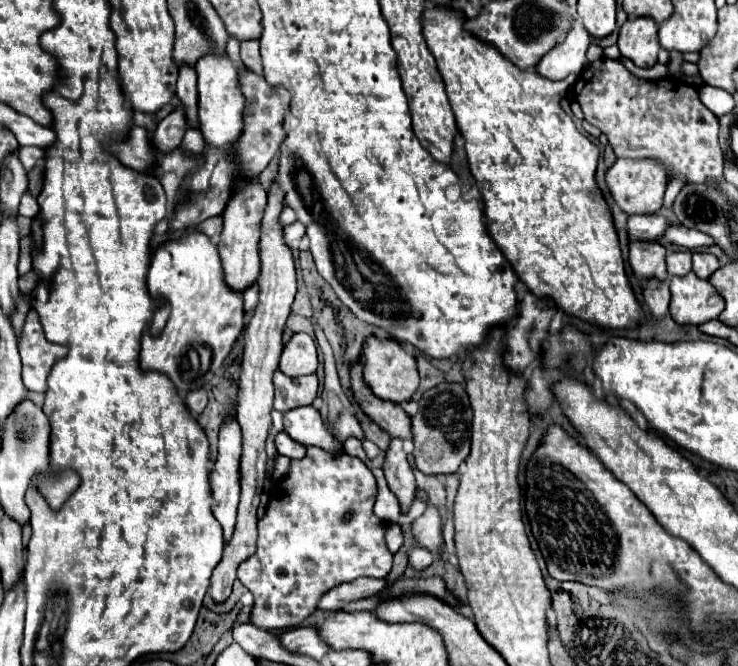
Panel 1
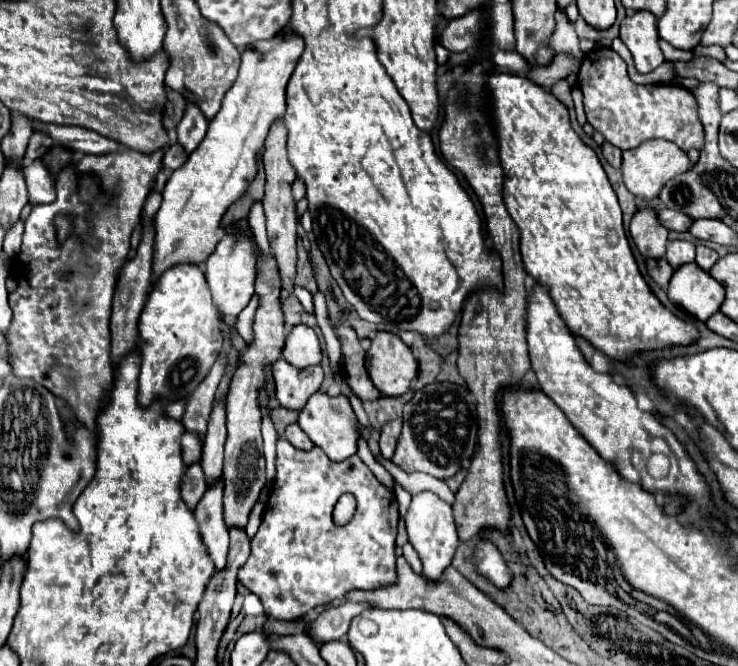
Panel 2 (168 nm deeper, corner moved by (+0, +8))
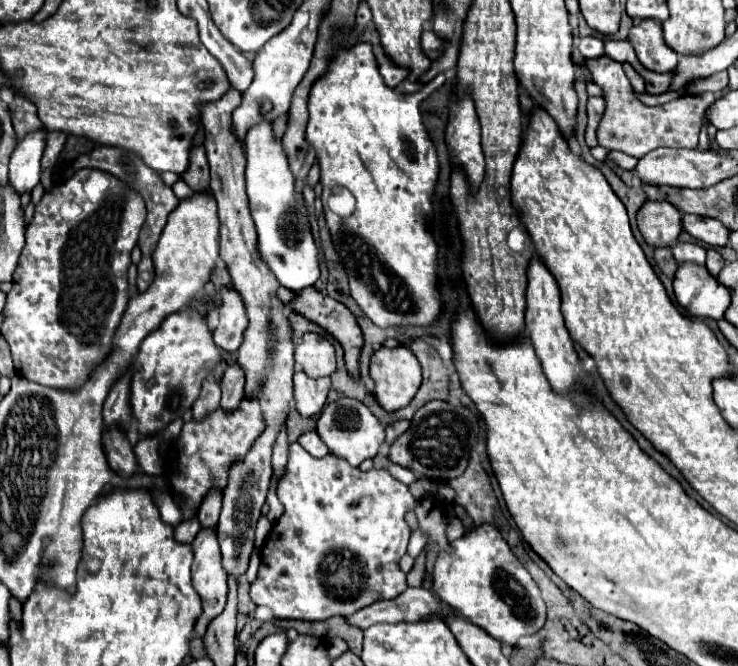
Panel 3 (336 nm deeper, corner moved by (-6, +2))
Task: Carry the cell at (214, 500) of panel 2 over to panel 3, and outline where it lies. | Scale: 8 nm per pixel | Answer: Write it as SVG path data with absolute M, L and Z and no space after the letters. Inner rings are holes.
M200 530L192 542L194 564L192 564L192 586L202 600L202 614L194 626L194 632L204 636L208 624L222 614L226 606L226 572L222 568L220 546L214 530Z

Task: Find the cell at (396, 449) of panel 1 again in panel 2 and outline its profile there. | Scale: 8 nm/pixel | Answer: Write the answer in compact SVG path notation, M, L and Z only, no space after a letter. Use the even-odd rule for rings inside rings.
M392 420L392 422L382 426L382 432L380 432L380 452L382 452L384 458L392 460L400 432L402 432L402 420Z

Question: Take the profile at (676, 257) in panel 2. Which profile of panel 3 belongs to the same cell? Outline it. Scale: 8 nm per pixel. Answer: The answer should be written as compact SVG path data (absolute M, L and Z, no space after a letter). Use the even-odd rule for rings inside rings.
M678 242L672 248L672 254L676 258L676 262L696 262L696 264L704 264L706 258L706 250L694 242Z

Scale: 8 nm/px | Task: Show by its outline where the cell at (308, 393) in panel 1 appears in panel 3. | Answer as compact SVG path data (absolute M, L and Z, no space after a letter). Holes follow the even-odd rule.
M304 372L294 374L294 398L296 410L302 416L316 416L322 412L326 404L326 396L330 392L330 378L310 378Z

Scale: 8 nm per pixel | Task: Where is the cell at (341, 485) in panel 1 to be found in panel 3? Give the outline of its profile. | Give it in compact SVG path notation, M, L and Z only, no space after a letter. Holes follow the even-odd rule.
M298 442L290 444L290 456L288 456L288 466L286 466L286 474L284 478L280 480L278 484L278 498L280 502L284 504L284 514L280 520L274 522L270 534L268 534L268 542L264 544L262 552L260 552L260 570L258 570L258 578L256 582L250 586L250 596L252 600L258 604L258 606L268 606L272 610L272 614L276 618L294 618L294 620L328 620L332 616L348 616L348 614L354 614L356 610L362 610L364 606L376 602L376 600L384 600L384 598L396 598L400 596L408 586L406 586L406 574L398 568L398 560L406 554L406 546L408 546L408 538L412 534L410 526L406 524L404 520L404 514L416 506L416 500L414 496L410 494L408 486L398 482L388 470L368 470L368 472L362 472L354 466L348 466L348 462L344 462L342 458L336 458L332 454L324 456L324 458L312 458Z

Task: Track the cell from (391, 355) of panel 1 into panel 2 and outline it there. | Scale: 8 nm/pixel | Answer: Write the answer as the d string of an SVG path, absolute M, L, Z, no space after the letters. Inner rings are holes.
M376 332L366 352L366 370L382 396L402 396L418 374L418 360L396 334Z

